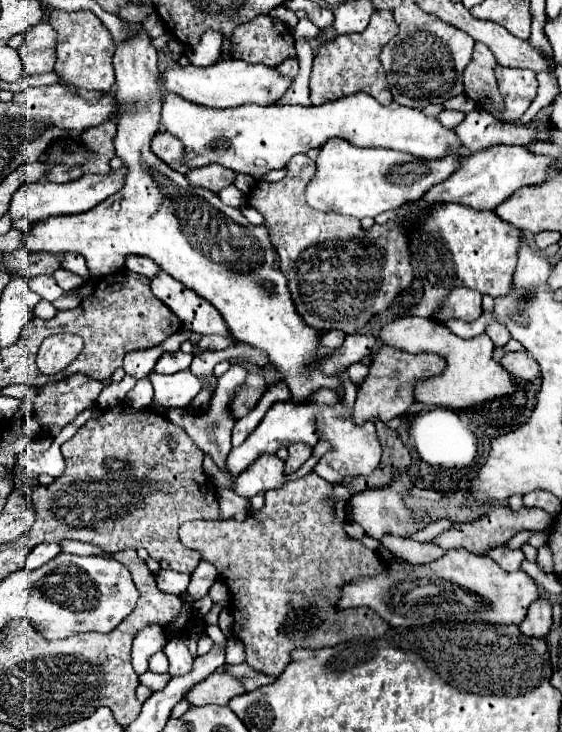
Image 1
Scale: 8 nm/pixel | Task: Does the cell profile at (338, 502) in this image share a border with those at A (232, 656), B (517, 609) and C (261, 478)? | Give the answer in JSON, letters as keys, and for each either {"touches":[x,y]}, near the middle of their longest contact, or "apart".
{"A":{"touches":[242,646]},"B":{"touches":[362,606]},"C":{"touches":[274,488]}}

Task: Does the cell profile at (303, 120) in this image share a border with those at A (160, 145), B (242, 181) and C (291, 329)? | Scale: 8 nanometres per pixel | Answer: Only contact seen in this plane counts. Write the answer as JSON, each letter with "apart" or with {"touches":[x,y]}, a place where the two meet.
{"A":{"touches":[176,138]},"B":{"touches":[247,174]},"C":{"touches":[160,112]}}

